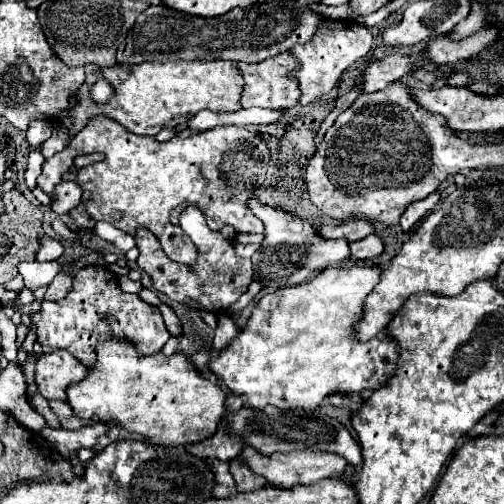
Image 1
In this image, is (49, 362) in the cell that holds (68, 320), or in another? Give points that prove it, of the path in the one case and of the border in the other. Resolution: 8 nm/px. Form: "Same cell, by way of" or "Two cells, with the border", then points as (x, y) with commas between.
Two cells, with the border (43, 352), (53, 352), (58, 350), (69, 351), (69, 353), (73, 355), (74, 358), (78, 359), (78, 362), (81, 362), (85, 367), (88, 368)

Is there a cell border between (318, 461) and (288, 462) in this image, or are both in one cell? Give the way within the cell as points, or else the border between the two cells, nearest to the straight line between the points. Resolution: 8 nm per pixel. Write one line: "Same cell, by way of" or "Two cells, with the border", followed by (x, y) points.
Same cell, by way of (303, 459)

